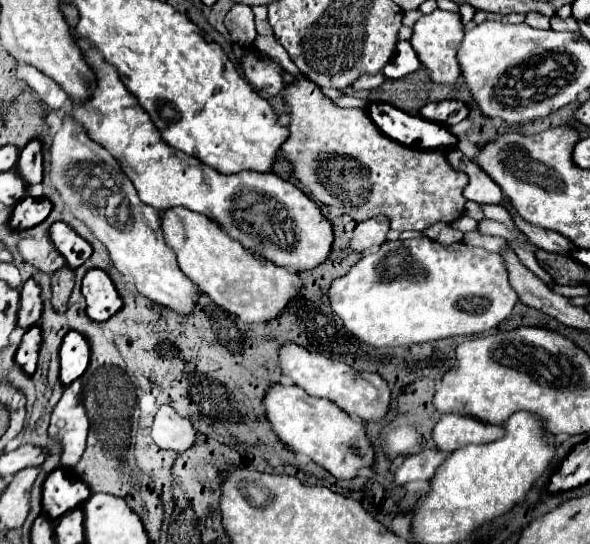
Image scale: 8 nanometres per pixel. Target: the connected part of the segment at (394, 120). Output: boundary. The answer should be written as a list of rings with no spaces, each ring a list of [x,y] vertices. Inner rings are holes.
[[[371,102],[365,108],[367,114],[371,114],[371,120],[387,134],[387,138],[405,144],[405,146],[417,146],[421,150],[435,150],[435,148],[453,148],[457,144],[457,138],[449,134],[447,128],[429,122],[421,116],[411,116],[391,104],[385,102]]]

